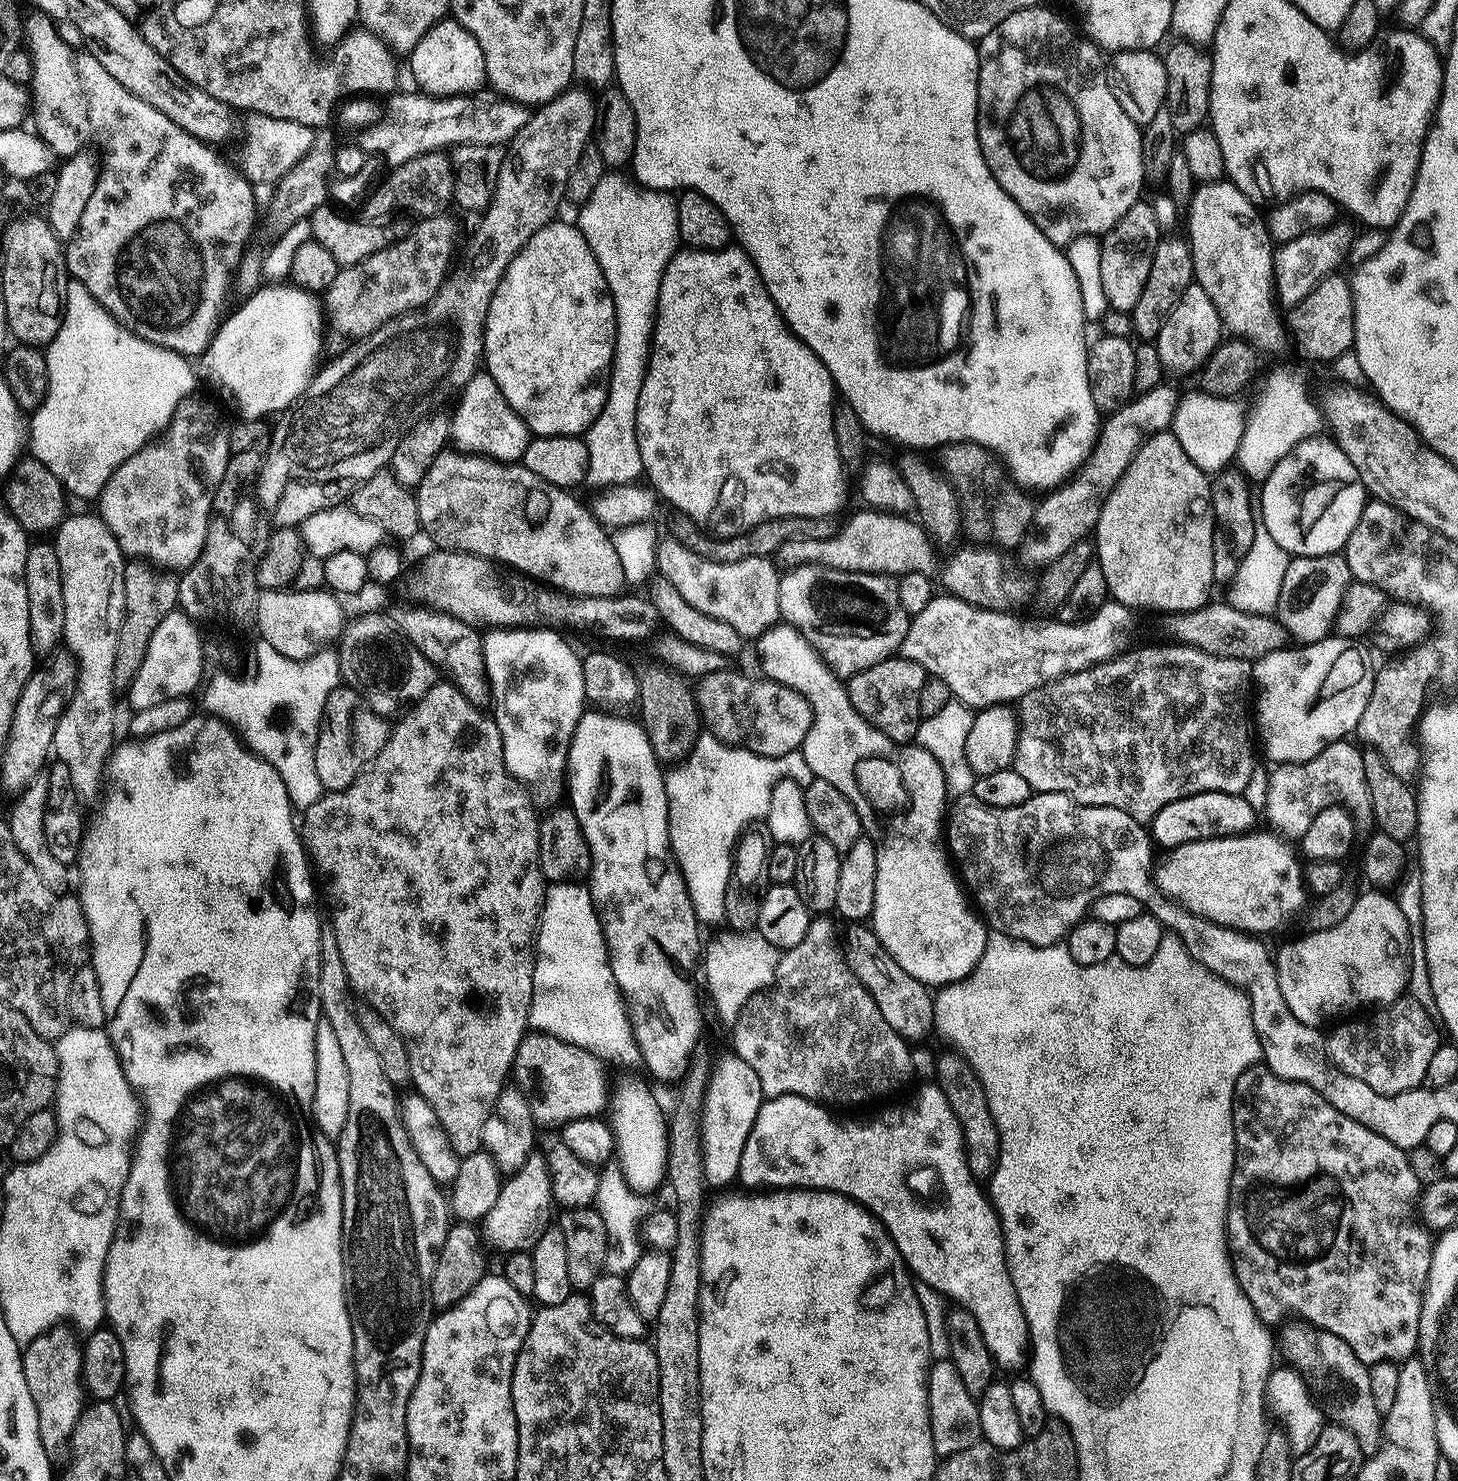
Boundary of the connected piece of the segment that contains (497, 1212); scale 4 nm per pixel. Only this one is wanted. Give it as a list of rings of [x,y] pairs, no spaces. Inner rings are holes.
[[[533,1150],[526,1162],[522,1162],[520,1169],[505,1179],[498,1194],[498,1202],[494,1202],[494,1210],[490,1210],[490,1214],[486,1214],[482,1221],[483,1235],[491,1245],[497,1244],[504,1254],[531,1253],[538,1238],[542,1238],[542,1234],[550,1226],[551,1220],[548,1219],[552,1216],[552,1208],[554,1209],[554,1201],[548,1158],[543,1151]]]

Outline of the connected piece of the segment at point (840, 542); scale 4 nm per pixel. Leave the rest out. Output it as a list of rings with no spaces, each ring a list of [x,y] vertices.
[[[863,511],[854,513],[845,524],[841,523],[830,538],[798,538],[786,542],[780,548],[779,559],[784,559],[788,566],[820,564],[834,570],[869,572],[893,578],[935,573],[937,545],[923,524],[905,516],[893,516],[890,512]]]

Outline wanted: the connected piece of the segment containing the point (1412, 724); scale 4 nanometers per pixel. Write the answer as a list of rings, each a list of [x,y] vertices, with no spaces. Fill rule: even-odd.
[[[1413,648],[1400,659],[1402,660],[1397,664],[1390,664],[1381,672],[1379,669],[1375,673],[1366,710],[1362,710],[1358,736],[1361,736],[1375,752],[1382,754],[1382,758],[1394,770],[1394,774],[1398,774],[1398,778],[1402,778],[1405,782],[1412,782],[1422,772],[1422,748],[1418,743],[1418,725],[1426,711],[1424,699],[1430,696],[1428,680],[1436,676],[1436,664],[1440,664],[1440,652],[1418,652]]]

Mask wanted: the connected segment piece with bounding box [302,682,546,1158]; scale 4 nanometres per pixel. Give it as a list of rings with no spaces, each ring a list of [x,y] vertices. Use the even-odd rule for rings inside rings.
[[[437,682],[395,721],[397,724],[389,731],[386,746],[358,774],[354,783],[341,792],[325,791],[320,800],[314,802],[314,806],[302,812],[302,839],[311,861],[317,869],[320,867],[326,875],[332,876],[333,912],[330,926],[338,938],[338,951],[342,953],[342,966],[346,966],[348,986],[406,1041],[412,1071],[411,1087],[422,1098],[426,1098],[430,1106],[434,1106],[434,1114],[438,1114],[438,1122],[442,1122],[446,1138],[450,1138],[450,1144],[461,1158],[483,1149],[482,1126],[486,1126],[486,1118],[490,1118],[498,1094],[506,1086],[507,1080],[504,1079],[507,1076],[509,1079],[518,1046],[530,1028],[528,1015],[532,1005],[536,965],[534,941],[546,891],[538,858],[540,822],[538,812],[535,812],[537,809],[527,787],[506,768],[502,734],[495,719],[484,711],[483,707],[471,704],[455,684]]]

